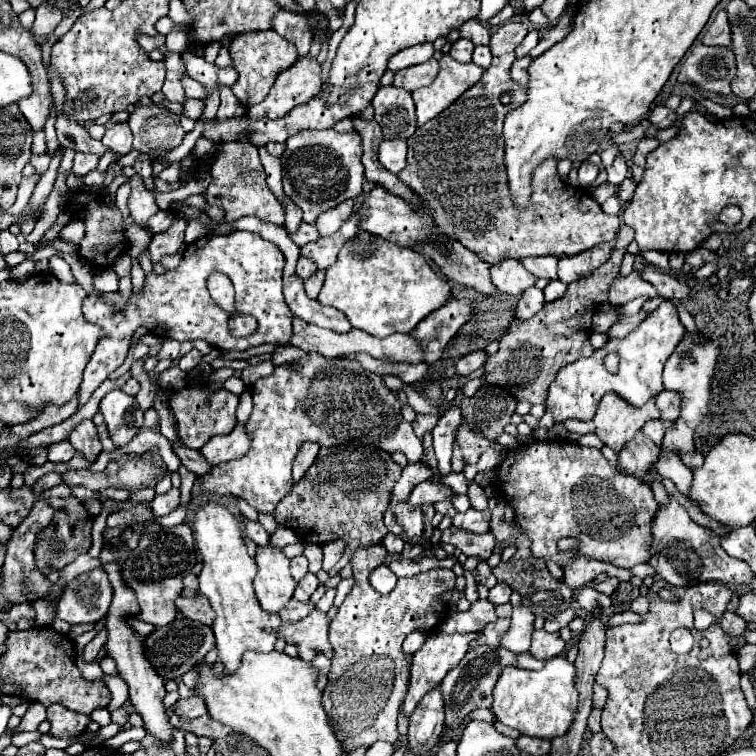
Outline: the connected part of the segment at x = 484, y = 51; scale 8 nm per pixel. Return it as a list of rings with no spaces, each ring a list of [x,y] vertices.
[[[475,46],[475,52],[473,52],[473,62],[481,68],[487,68],[491,64],[491,52],[489,52],[489,46]]]

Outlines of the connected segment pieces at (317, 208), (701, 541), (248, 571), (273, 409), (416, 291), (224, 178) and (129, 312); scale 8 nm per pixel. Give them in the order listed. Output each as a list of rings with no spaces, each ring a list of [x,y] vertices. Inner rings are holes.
[[[333,128],[329,130],[301,130],[293,134],[285,142],[285,152],[281,154],[281,166],[283,166],[283,192],[303,210],[303,220],[309,224],[315,224],[319,212],[325,212],[329,208],[335,208],[343,200],[357,198],[361,194],[363,186],[363,164],[361,164],[361,136],[357,132],[341,134]]]
[[[671,498],[671,504],[661,506],[653,522],[653,546],[649,564],[657,570],[657,576],[673,586],[693,586],[701,582],[723,582],[733,588],[751,584],[755,574],[749,566],[737,558],[731,558],[721,550],[721,540],[709,528],[695,524],[687,510]]]
[[[209,502],[197,510],[193,530],[195,530],[197,550],[203,556],[203,570],[199,574],[199,592],[209,598],[211,608],[217,614],[213,622],[213,632],[217,638],[219,658],[225,664],[225,672],[235,672],[241,664],[241,656],[245,650],[257,650],[257,652],[273,650],[281,618],[277,614],[261,610],[255,598],[253,578],[257,574],[257,566],[255,560],[247,554],[247,546],[243,544],[241,520],[235,514],[231,514],[229,508]]]
[[[309,352],[299,360],[275,366],[271,376],[259,378],[251,386],[251,394],[253,394],[253,414],[247,422],[247,434],[251,438],[249,452],[241,460],[231,460],[227,464],[213,466],[209,474],[197,478],[191,492],[195,500],[199,498],[199,494],[205,494],[209,498],[233,494],[249,502],[249,506],[253,506],[255,510],[273,514],[277,502],[285,494],[289,494],[293,486],[291,464],[293,464],[293,458],[297,456],[301,442],[317,442],[325,447],[341,444],[371,444],[385,452],[401,450],[409,462],[419,462],[423,456],[421,440],[415,436],[411,424],[403,420],[397,396],[385,386],[383,376],[363,370],[357,360],[325,358],[321,354]]]
[[[359,230],[357,236],[339,250],[337,262],[327,268],[327,278],[317,300],[343,312],[353,328],[385,338],[395,332],[409,334],[427,314],[439,310],[449,298],[449,282],[441,280],[423,254]]]
[[[235,142],[219,144],[211,176],[213,180],[203,192],[203,198],[207,200],[209,206],[222,208],[228,222],[235,222],[237,218],[243,216],[255,216],[265,222],[273,222],[275,226],[285,226],[283,206],[277,202],[277,198],[273,196],[273,192],[265,182],[267,174],[259,160],[259,152],[253,144],[235,144]]]
[[[231,232],[225,236],[203,236],[197,242],[189,244],[183,260],[175,270],[165,270],[163,274],[147,274],[141,292],[131,292],[129,302],[121,308],[107,304],[95,294],[89,294],[83,301],[82,313],[87,322],[101,326],[101,338],[97,348],[85,366],[83,382],[77,394],[77,408],[81,408],[97,386],[107,380],[127,358],[131,336],[137,328],[145,326],[151,334],[159,338],[173,338],[179,342],[185,340],[205,340],[207,344],[223,350],[247,350],[259,344],[279,344],[285,346],[293,334],[291,330],[291,310],[283,300],[281,290],[281,272],[285,258],[277,246],[265,242],[253,232]],[[213,272],[223,272],[231,278],[235,286],[235,308],[243,314],[257,318],[259,328],[249,338],[233,338],[227,330],[227,312],[223,312],[207,292],[207,276]]]

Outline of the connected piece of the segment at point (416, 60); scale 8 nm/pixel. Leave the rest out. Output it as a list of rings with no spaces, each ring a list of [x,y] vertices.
[[[425,42],[425,44],[417,44],[417,46],[411,46],[411,48],[405,48],[401,52],[397,52],[391,60],[389,60],[389,70],[391,72],[397,72],[397,70],[403,70],[407,66],[415,66],[415,64],[421,64],[429,58],[433,58],[433,44]]]

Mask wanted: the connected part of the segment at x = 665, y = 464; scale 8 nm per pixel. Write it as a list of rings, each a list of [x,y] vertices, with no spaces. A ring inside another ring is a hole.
[[[659,454],[657,462],[653,464],[653,468],[657,470],[657,474],[661,474],[663,478],[671,478],[675,482],[675,486],[687,494],[689,488],[689,481],[691,478],[691,470],[681,462],[681,458],[677,454]]]

